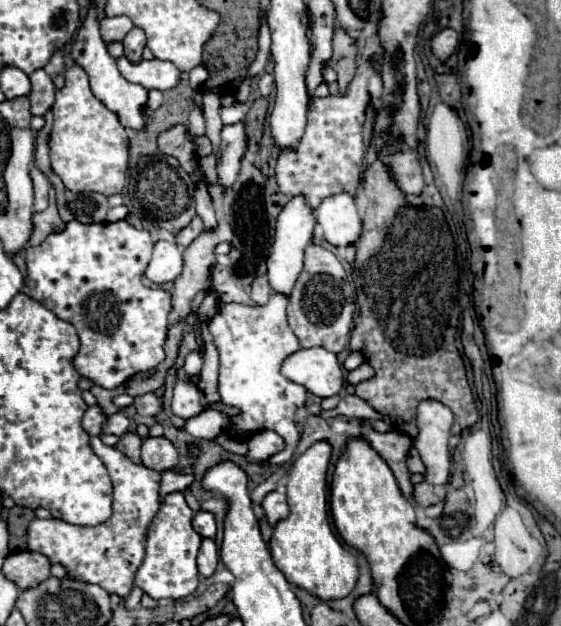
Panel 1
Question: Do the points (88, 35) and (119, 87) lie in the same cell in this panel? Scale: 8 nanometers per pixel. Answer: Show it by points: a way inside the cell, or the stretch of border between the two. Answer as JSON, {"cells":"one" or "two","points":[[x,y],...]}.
{"cells":"one","points":[[100,53]]}

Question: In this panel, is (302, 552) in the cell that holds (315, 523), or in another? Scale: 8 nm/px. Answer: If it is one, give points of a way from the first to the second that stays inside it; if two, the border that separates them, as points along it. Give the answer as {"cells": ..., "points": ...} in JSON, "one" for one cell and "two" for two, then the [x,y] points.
{"cells":"one","points":[[298,529]]}

